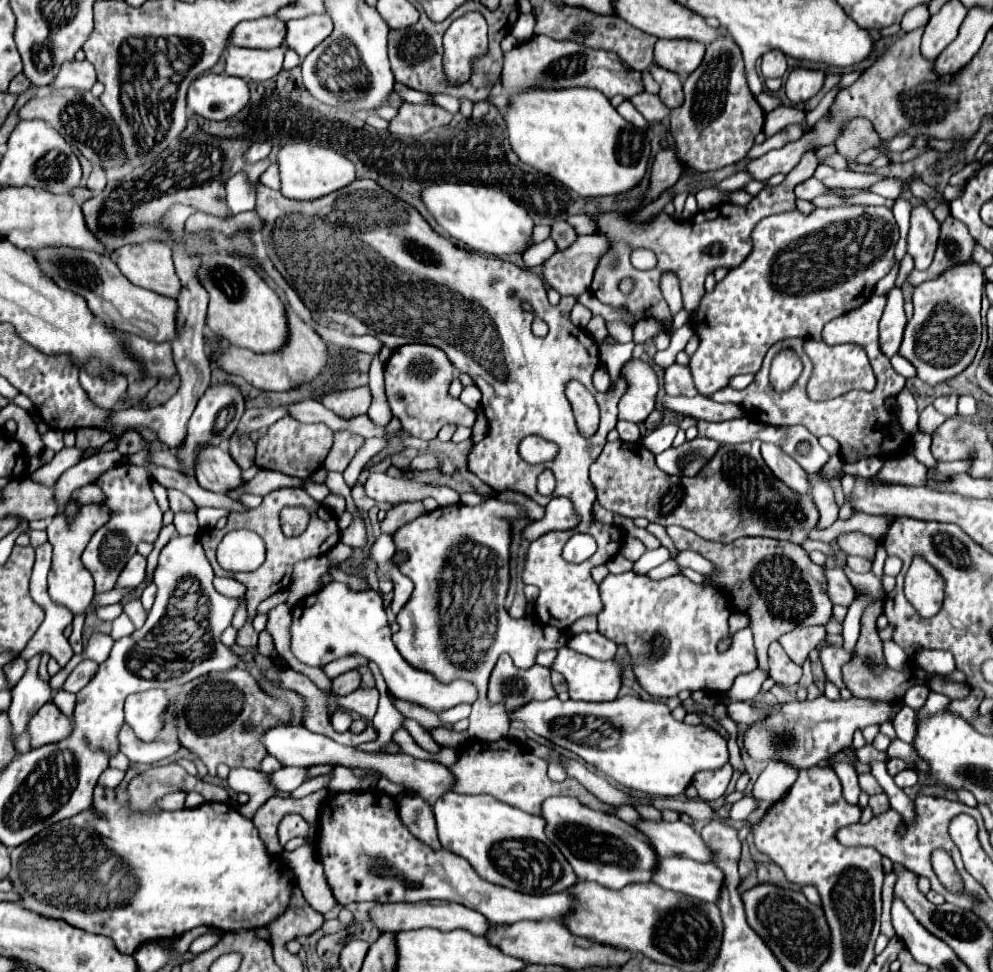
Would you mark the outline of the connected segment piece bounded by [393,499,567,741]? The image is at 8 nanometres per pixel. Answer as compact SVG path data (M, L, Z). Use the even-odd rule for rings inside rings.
M489 499L475 507L457 503L425 513L415 521L403 525L393 535L397 549L409 553L407 563L403 563L399 571L415 583L409 601L397 613L397 623L401 629L393 635L393 643L407 663L433 673L441 683L451 683L455 679L467 679L475 683L475 687L479 689L479 699L473 703L473 711L469 717L471 739L497 741L507 737L509 733L509 719L503 711L503 703L491 703L487 699L489 675L499 655L507 653L513 659L515 667L529 669L535 665L539 649L557 649L567 641L567 637L555 627L547 627L545 631L545 627L531 625L529 619L511 619L505 609L505 595L509 587L509 519L519 517L523 517L523 513L517 505L503 503L499 499Z

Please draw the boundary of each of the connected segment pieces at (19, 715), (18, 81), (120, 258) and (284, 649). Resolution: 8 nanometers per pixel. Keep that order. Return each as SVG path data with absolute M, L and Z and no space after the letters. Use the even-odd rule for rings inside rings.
M39 653L27 661L27 671L21 677L21 681L15 685L15 689L11 691L13 703L9 707L9 719L13 725L13 735L23 733L29 717L51 699L51 687L47 681L39 677L39 671L37 671L40 660Z
M17 75L17 77L11 81L11 85L9 85L9 93L21 95L21 93L27 91L29 87L31 87L31 81L29 81L27 77L23 77L23 75Z
M145 241L139 245L123 245L113 251L111 259L133 285L173 299L181 291L181 283L175 275L171 259L171 249L165 243Z
M277 605L275 609L269 611L267 631L269 631L269 633L273 635L273 639L275 639L277 653L279 653L289 665L293 665L297 659L291 655L291 647L289 647L289 625L291 625L291 609L289 609L289 605Z

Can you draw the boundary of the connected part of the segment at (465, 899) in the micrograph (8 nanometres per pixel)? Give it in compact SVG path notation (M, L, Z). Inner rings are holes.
M381 791L329 793L319 809L315 857L325 869L327 883L339 905L359 901L455 901L479 911L489 923L517 923L523 919L559 919L573 909L567 893L523 895L481 879L475 869L447 849L431 849L415 839L399 819L395 799Z

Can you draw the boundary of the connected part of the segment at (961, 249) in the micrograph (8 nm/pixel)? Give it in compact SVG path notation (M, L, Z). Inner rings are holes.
M949 215L941 223L941 237L939 237L937 253L935 253L931 267L925 271L911 271L907 277L907 283L917 287L919 283L925 283L929 279L937 279L943 273L943 269L951 267L953 263L969 261L973 245L975 245L975 241L971 239L967 227Z

